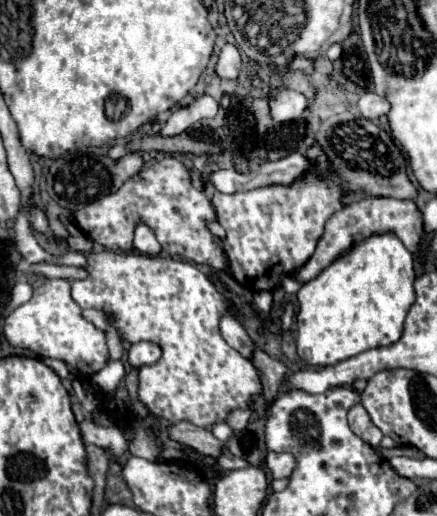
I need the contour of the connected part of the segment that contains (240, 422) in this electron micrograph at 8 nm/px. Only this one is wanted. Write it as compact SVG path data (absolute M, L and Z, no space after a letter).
M248 408L248 410L234 410L234 412L228 414L226 424L232 428L232 432L240 432L240 430L246 428L250 416L252 416L252 408Z

